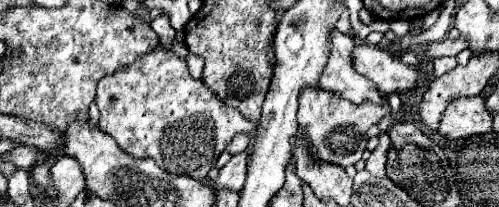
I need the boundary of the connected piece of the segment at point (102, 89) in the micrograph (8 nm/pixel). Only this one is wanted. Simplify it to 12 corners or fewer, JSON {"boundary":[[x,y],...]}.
{"boundary":[[160,46],[104,76],[100,130],[202,180],[236,108]]}

